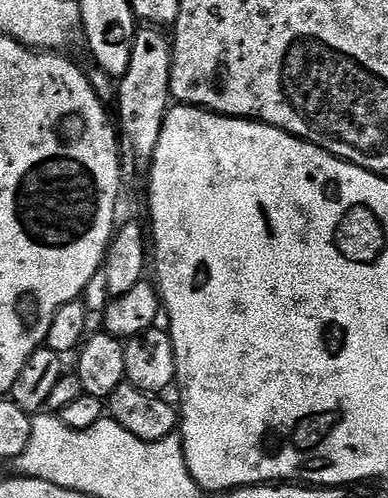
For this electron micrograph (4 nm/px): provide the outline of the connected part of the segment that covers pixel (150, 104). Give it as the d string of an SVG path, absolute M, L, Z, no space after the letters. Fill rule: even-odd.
M149 25L136 29L133 56L129 56L129 72L125 72L125 76L117 82L117 124L121 129L121 138L126 149L127 146L131 149L136 164L143 167L150 163L155 154L157 140L163 131L163 121L173 102L171 44L172 39L166 29Z

